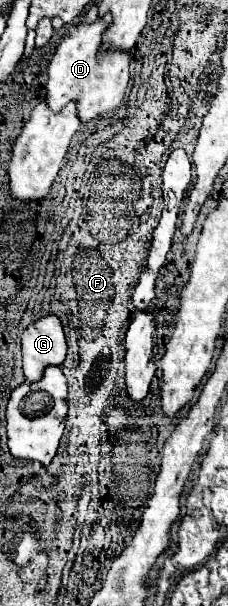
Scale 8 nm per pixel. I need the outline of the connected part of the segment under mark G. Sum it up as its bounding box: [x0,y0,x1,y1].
[21,315,67,381]

